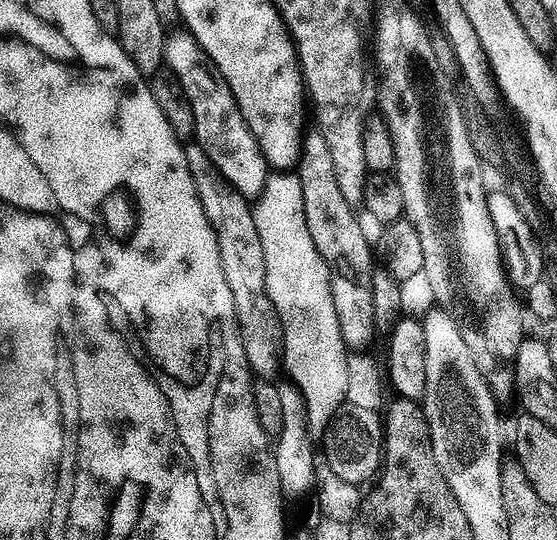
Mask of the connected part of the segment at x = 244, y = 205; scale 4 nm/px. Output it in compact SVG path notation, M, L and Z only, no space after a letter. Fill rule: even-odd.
M196 142L185 144L187 170L191 170L191 178L195 178L195 190L199 194L199 202L203 202L203 210L207 214L207 222L215 230L215 238L219 242L219 262L223 262L223 275L227 278L227 286L231 286L231 298L235 298L235 318L239 322L239 334L243 338L243 354L247 354L250 369L258 377L273 378L283 364L285 347L283 346L283 326L271 298L267 294L267 262L263 254L263 242L259 242L259 230L255 230L255 218L250 201L238 195L236 191L217 172L211 158L207 158L207 150Z

